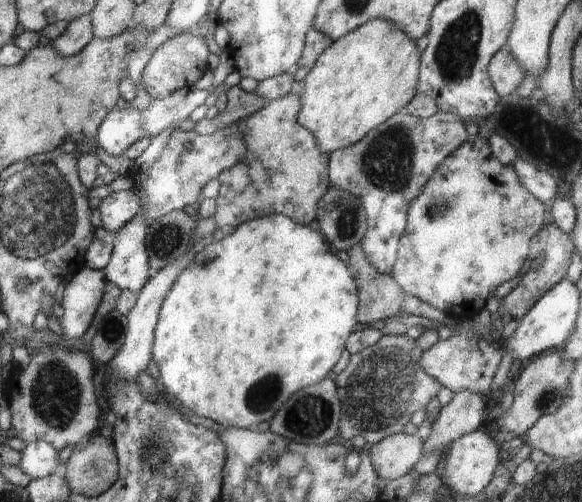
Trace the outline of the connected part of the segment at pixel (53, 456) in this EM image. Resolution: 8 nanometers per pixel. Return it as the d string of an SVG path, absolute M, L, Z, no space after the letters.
M34 441L26 444L21 451L20 468L33 479L44 478L53 474L61 464L59 452L51 444L44 441Z

